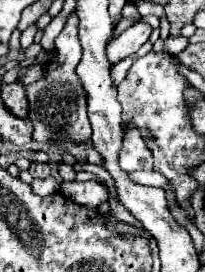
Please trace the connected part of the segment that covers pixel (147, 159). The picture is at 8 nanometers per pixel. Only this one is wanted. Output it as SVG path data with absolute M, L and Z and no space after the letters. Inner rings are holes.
M137 129L125 133L125 143L119 153L119 165L123 171L151 171L153 169L151 151L147 149Z

